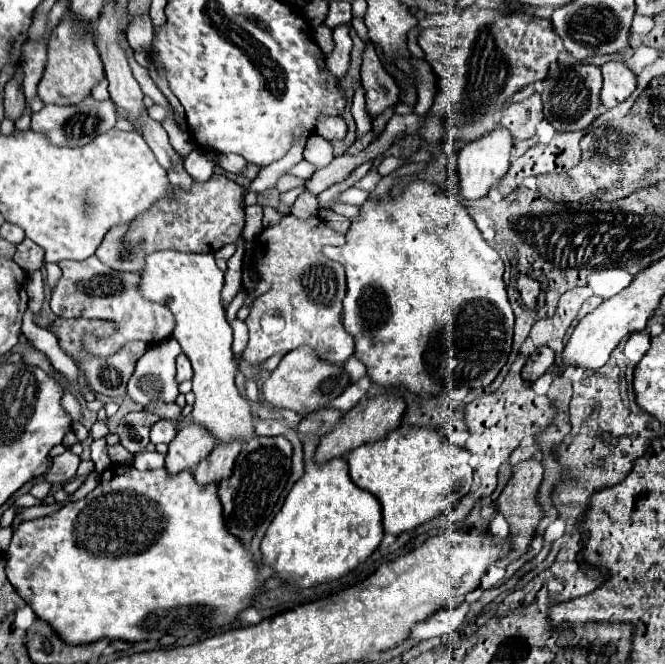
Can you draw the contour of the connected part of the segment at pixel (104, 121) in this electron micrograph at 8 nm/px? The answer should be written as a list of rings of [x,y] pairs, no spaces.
[[[89,95],[79,105],[63,105],[63,107],[61,105],[45,105],[39,113],[31,115],[31,129],[45,133],[51,139],[51,143],[79,147],[79,145],[91,143],[97,135],[113,129],[115,121],[117,121],[117,113],[115,113],[113,101],[111,99],[97,101]]]

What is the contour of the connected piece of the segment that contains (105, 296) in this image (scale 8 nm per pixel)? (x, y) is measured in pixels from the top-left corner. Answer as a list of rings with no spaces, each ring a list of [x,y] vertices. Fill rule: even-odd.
[[[95,255],[85,261],[61,261],[63,275],[51,297],[51,309],[57,317],[109,319],[117,323],[117,333],[109,339],[85,337],[85,349],[97,357],[109,357],[127,341],[145,341],[149,345],[167,339],[173,333],[173,315],[167,307],[141,299],[139,273],[117,273],[105,267]]]

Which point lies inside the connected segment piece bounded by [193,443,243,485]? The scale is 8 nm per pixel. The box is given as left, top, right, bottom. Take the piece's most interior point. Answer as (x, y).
(219, 465)

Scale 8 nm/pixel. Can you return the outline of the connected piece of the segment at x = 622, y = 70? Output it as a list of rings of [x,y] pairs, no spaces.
[[[609,61],[601,67],[603,73],[603,89],[601,89],[601,105],[605,109],[613,109],[617,103],[625,101],[635,91],[635,75],[621,61]]]

